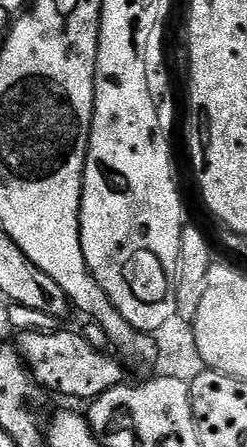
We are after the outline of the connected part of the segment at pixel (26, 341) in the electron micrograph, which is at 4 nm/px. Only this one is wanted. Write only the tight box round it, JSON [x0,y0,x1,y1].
[17,328,124,400]

